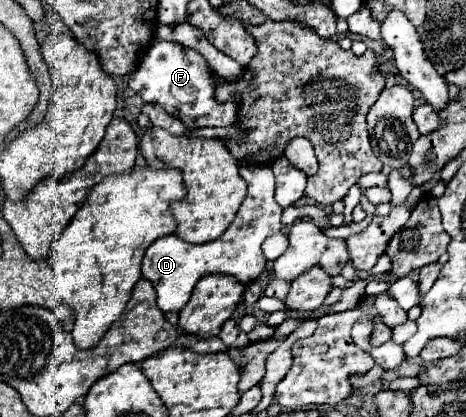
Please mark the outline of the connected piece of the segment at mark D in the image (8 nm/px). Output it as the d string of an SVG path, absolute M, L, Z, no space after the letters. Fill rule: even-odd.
M240 166L240 176L248 184L248 194L236 212L236 218L220 238L204 244L188 244L176 234L168 234L148 246L142 260L142 276L154 284L156 304L162 312L180 312L188 304L196 282L206 274L230 274L242 284L250 284L266 268L268 260L260 246L268 236L278 234L282 228L282 208L274 200L274 174L270 168L262 166Z

